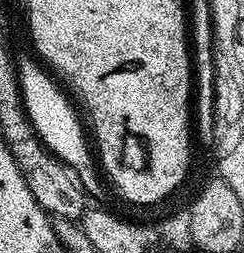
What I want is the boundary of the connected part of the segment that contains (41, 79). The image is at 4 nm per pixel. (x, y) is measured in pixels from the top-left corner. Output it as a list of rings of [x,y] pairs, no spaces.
[[[34,58],[31,59],[25,59],[22,62],[20,60],[17,65],[18,81],[21,85],[21,95],[24,99],[25,110],[28,111],[29,118],[33,126],[36,127],[41,141],[48,146],[50,152],[76,171],[80,182],[83,183],[86,194],[90,198],[99,199],[103,195],[103,187],[99,181],[101,177],[97,170],[86,130],[84,133],[76,111],[53,81],[55,79]]]

